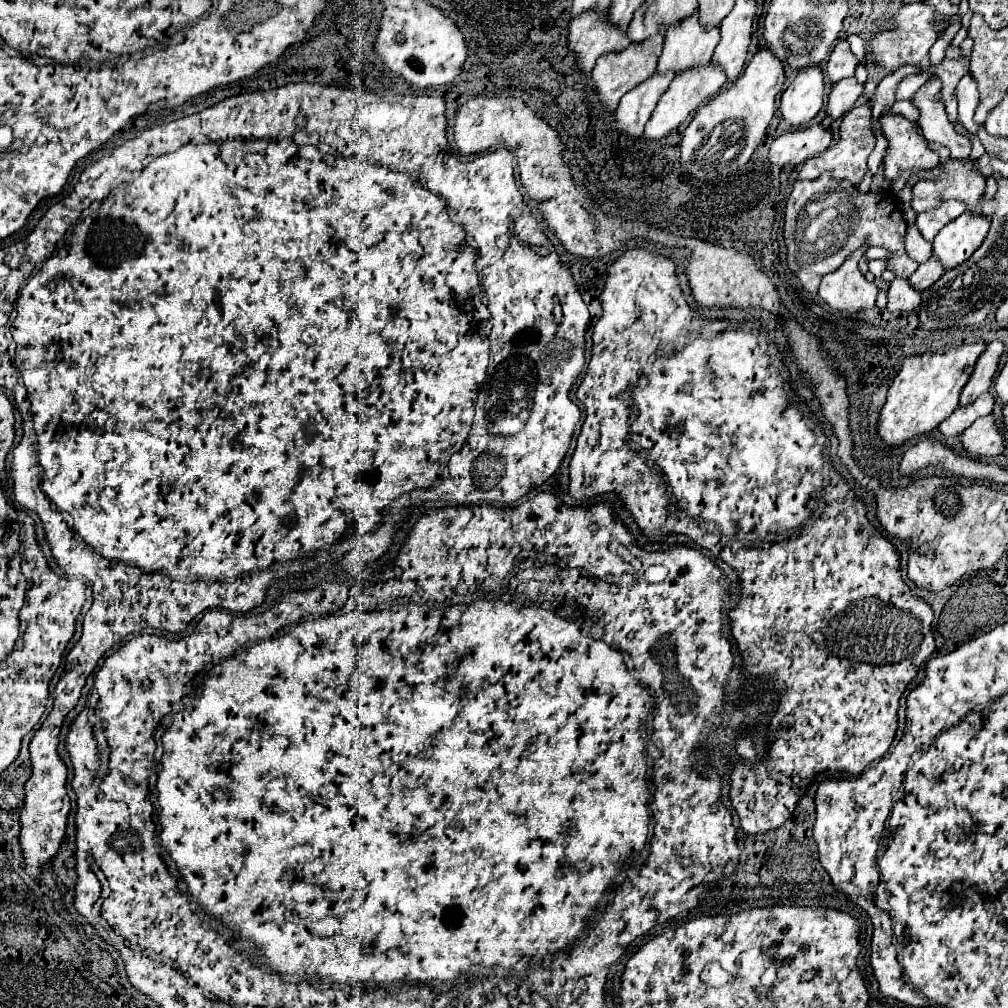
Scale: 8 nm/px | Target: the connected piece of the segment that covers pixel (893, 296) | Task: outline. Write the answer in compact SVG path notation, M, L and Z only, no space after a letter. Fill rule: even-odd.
M893 279L887 291L887 311L897 315L909 315L919 309L921 295L909 287L907 279Z

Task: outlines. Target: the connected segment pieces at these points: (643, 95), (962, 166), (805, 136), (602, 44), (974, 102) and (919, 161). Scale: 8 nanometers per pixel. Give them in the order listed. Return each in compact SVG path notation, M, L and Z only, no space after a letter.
M655 73L653 77L649 77L649 81L643 81L641 85L637 85L637 89L625 93L615 112L616 128L631 138L641 137L645 123L649 121L659 97L667 91L671 81L673 73Z
M945 161L947 171L937 181L917 181L913 185L913 201L911 207L917 213L933 211L943 201L957 199L967 205L967 211L975 211L975 207L983 199L985 177L973 171L973 163L969 161Z
M809 125L793 133L785 133L773 141L769 151L769 163L781 169L795 169L807 159L823 153L831 145L831 137L831 131L823 125Z
M587 13L585 17L577 17L569 23L567 33L567 51L575 61L581 61L581 73L589 75L595 67L597 59L607 53L619 53L629 45L629 37L617 33L617 29L609 29L605 17L593 17Z
M969 73L959 81L956 87L956 96L959 121L963 121L963 125L971 133L977 133L979 125L973 121L973 113L975 113L975 109L979 105L979 89L977 89L977 81Z
M883 113L881 123L889 143L885 155L885 179L895 181L899 173L911 169L933 169L939 165L939 155L927 147L925 139L915 131L915 123L891 113Z

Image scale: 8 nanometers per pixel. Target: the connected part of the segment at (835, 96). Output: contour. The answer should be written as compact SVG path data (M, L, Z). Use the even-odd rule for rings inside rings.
M855 77L841 79L837 85L833 85L833 91L829 93L827 115L833 119L843 117L853 107L853 103L861 97L861 93L863 93L863 85L859 85Z

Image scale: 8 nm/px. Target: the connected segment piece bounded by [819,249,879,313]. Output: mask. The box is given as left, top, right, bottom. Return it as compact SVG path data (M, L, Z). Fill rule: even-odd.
M857 249L837 271L827 273L819 285L819 297L835 311L857 313L863 309L873 309L877 299L877 285L869 283L857 263L863 257L865 249Z

